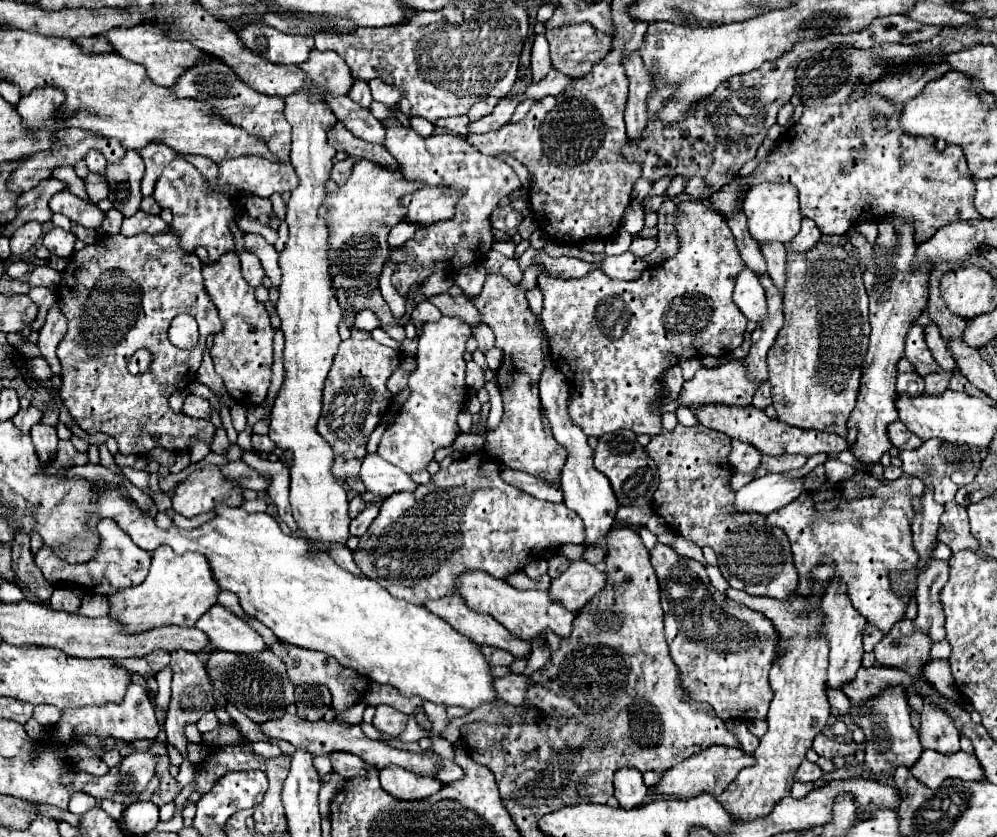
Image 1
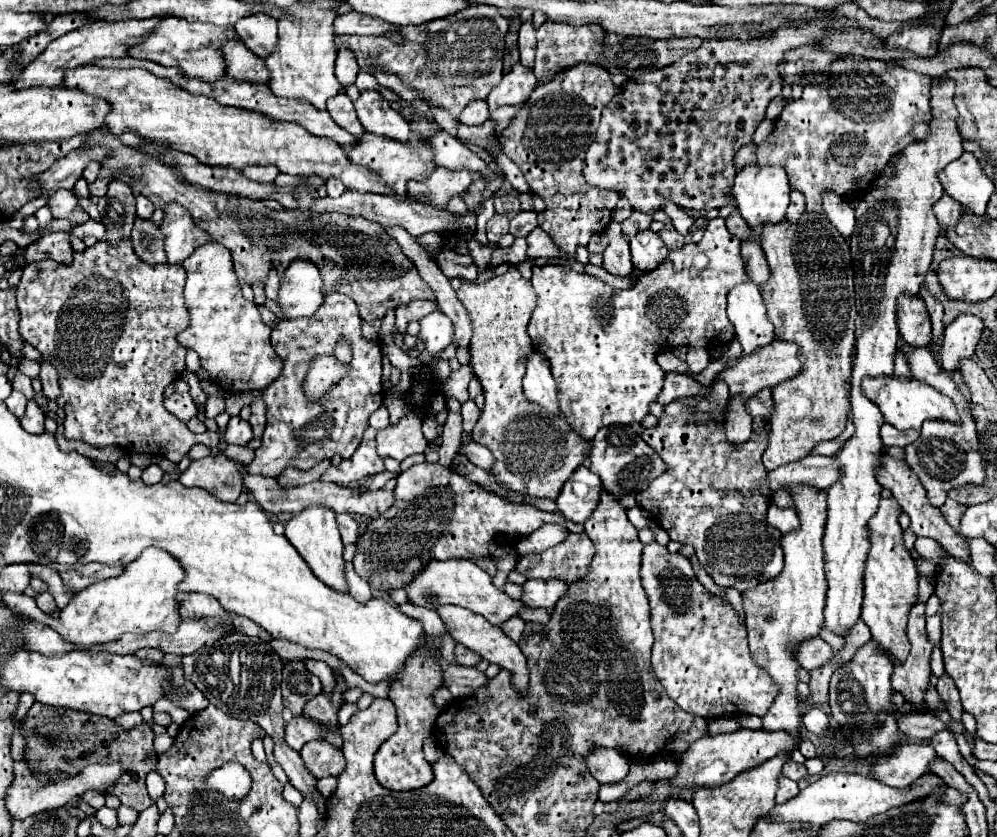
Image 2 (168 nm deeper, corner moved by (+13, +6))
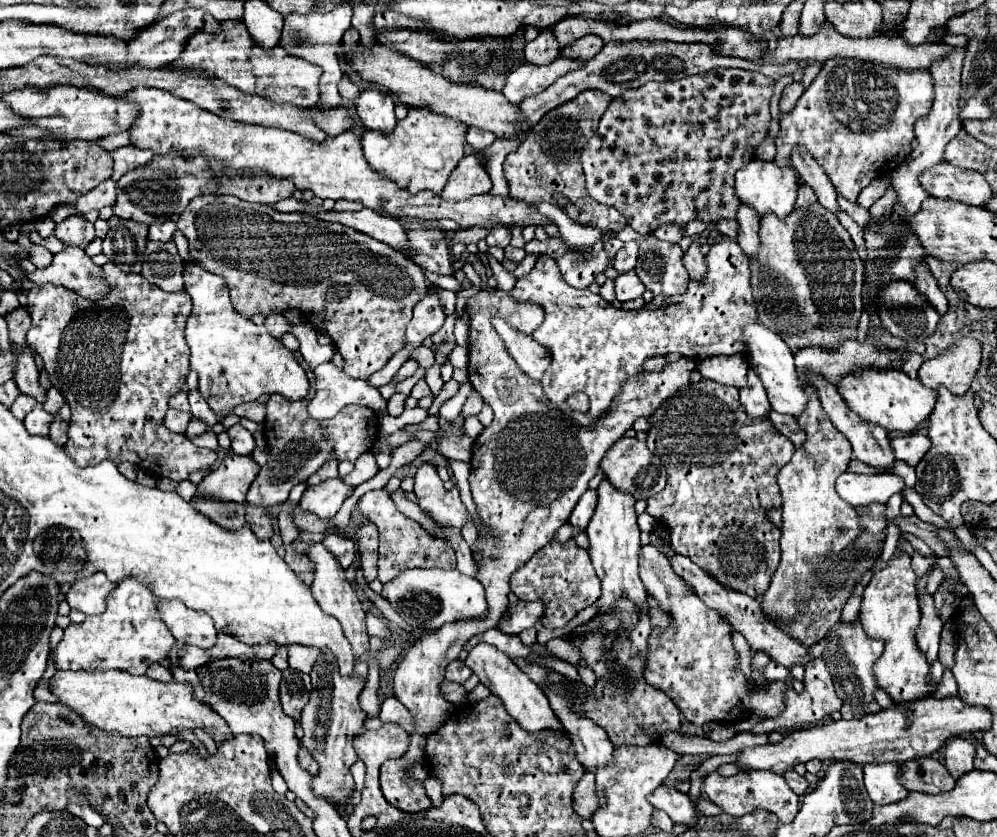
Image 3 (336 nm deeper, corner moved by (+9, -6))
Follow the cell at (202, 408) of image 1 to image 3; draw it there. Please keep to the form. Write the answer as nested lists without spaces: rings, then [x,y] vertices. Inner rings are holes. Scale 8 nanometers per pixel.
[[[169,410],[165,414],[165,420],[163,424],[171,430],[171,432],[177,432],[177,434],[185,434],[185,428],[189,424],[189,418],[191,414],[189,412],[181,412],[181,410]]]

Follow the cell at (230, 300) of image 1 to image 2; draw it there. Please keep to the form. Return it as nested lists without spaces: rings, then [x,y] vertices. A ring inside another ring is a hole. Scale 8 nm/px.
[[[207,242],[203,246],[195,248],[195,252],[183,262],[183,268],[187,270],[185,304],[191,312],[191,324],[189,324],[187,330],[177,334],[179,344],[183,344],[185,348],[191,348],[199,354],[201,366],[209,372],[211,382],[217,384],[227,394],[241,394],[241,392],[249,392],[249,390],[267,388],[279,376],[283,364],[281,364],[279,356],[275,354],[275,350],[271,346],[271,340],[269,340],[271,326],[267,326],[261,320],[261,314],[259,314],[257,306],[249,300],[245,300],[243,294],[241,294],[241,288],[237,284],[237,276],[235,276],[235,270],[233,270],[231,252],[223,244]]]

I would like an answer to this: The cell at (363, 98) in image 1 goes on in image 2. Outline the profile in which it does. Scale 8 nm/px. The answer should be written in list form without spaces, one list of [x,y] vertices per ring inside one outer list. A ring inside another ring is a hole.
[[[341,48],[337,52],[337,64],[335,64],[335,76],[339,80],[339,84],[343,88],[351,86],[357,78],[359,66],[355,64],[355,56],[351,56],[351,52],[347,52],[347,48]]]

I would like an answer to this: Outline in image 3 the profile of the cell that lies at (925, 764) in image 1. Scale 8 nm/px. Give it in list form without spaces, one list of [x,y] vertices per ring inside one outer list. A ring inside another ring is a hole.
[[[899,762],[867,764],[865,766],[865,788],[875,804],[891,804],[907,798],[907,790],[899,784]]]

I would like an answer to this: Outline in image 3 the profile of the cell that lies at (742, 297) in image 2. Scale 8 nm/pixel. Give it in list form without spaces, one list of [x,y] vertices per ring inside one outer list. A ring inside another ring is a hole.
[[[757,322],[749,324],[743,330],[743,336],[745,336],[745,344],[747,344],[749,362],[765,386],[771,408],[775,412],[783,412],[783,414],[797,418],[807,406],[807,392],[799,382],[799,376],[797,376],[797,370],[793,364],[793,352],[789,350],[789,346],[783,342],[781,336],[777,336],[775,332],[771,332],[769,328],[765,328],[763,324],[757,324]]]

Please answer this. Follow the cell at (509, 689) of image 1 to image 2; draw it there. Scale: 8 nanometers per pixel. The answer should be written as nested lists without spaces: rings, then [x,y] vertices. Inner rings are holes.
[[[447,666],[443,670],[443,682],[453,694],[455,700],[471,698],[479,688],[487,684],[487,676],[479,672],[477,668],[465,668],[465,666]]]

